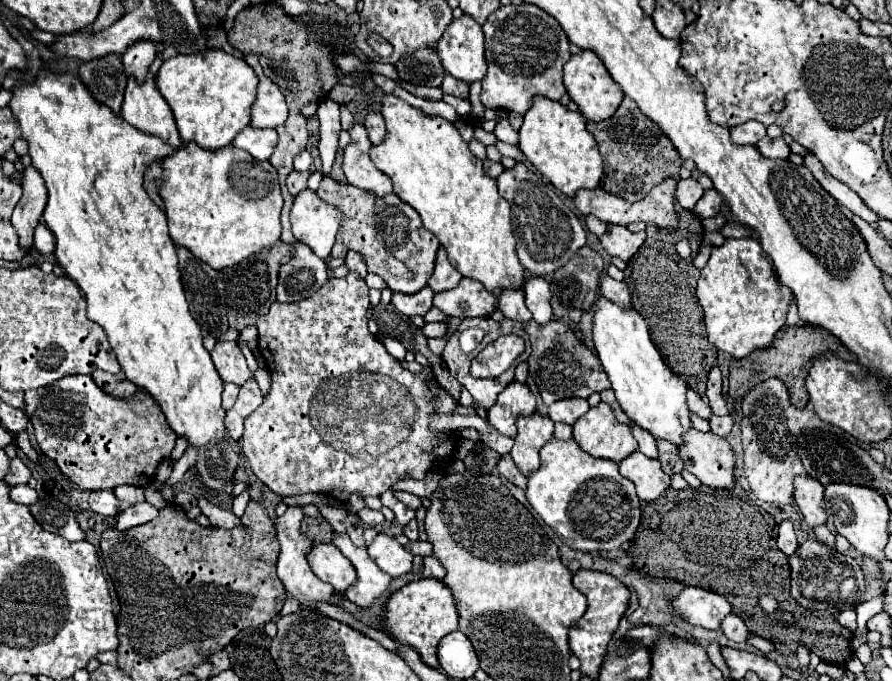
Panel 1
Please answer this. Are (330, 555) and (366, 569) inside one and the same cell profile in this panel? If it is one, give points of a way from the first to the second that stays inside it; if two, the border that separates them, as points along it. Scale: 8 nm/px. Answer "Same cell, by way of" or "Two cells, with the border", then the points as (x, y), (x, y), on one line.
Two cells, with the border (332, 542), (349, 559), (356, 571), (356, 583), (353, 583), (344, 592)

